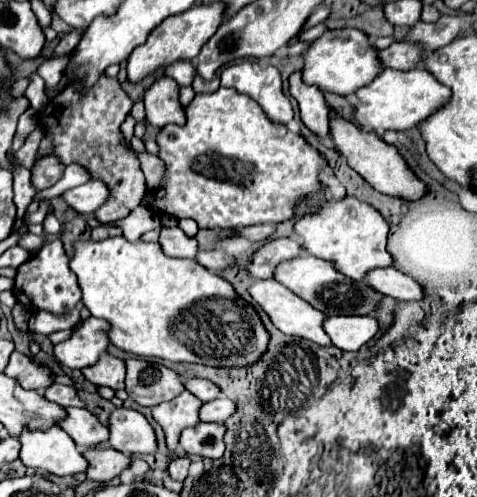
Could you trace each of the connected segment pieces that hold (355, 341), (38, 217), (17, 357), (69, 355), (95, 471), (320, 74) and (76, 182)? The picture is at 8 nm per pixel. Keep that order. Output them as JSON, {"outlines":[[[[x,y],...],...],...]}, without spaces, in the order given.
{"outlines":[[[[356,315],[328,317],[326,323],[322,323],[322,327],[330,335],[332,345],[342,351],[358,351],[378,331],[378,323],[370,315],[366,317],[356,317]]],[[[41,200],[39,209],[34,214],[25,213],[23,219],[26,220],[29,224],[42,224],[46,217],[47,210],[47,204],[44,202],[44,200]]],[[[14,351],[10,355],[10,361],[4,369],[4,373],[12,379],[18,379],[18,383],[24,389],[34,389],[34,391],[44,391],[48,385],[52,385],[50,379],[50,369],[38,365],[34,359]]],[[[86,319],[68,341],[54,347],[54,361],[70,369],[84,369],[94,365],[108,347],[106,329],[108,325],[104,319]]],[[[92,447],[82,453],[84,459],[88,461],[86,477],[90,481],[110,481],[118,477],[124,469],[130,465],[130,457],[122,455],[118,451],[112,451],[110,447]]],[[[328,29],[304,51],[302,81],[306,85],[316,85],[320,91],[350,95],[370,83],[382,69],[384,67],[378,61],[378,51],[370,45],[368,35],[358,29]]],[[[73,163],[65,168],[62,178],[55,185],[38,191],[34,197],[34,201],[40,201],[43,198],[52,199],[64,191],[80,186],[89,180],[91,180],[90,173],[81,165]]]]}

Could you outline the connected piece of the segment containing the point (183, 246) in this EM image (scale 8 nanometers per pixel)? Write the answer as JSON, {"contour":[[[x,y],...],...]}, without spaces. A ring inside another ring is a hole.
{"contour":[[[162,227],[158,243],[160,243],[164,255],[170,255],[170,257],[194,259],[196,249],[198,249],[196,239],[186,237],[180,227]]]}

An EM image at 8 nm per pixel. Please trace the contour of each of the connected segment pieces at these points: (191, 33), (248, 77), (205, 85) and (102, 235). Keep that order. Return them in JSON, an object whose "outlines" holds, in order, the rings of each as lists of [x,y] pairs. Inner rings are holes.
{"outlines":[[[[214,1],[214,3],[196,3],[194,7],[190,7],[190,11],[184,11],[182,15],[172,15],[170,19],[164,19],[160,27],[156,27],[144,45],[138,45],[130,57],[128,57],[128,79],[140,81],[144,79],[148,73],[156,71],[158,67],[166,67],[178,59],[194,59],[202,45],[216,33],[216,29],[222,25],[222,21],[226,19],[226,3],[222,1]]],[[[242,61],[226,67],[220,75],[224,87],[252,97],[274,123],[286,125],[292,117],[292,105],[282,91],[282,79],[276,67],[258,61]]],[[[196,75],[196,77],[194,77],[194,81],[192,81],[192,89],[194,89],[196,93],[216,91],[218,87],[220,87],[220,79],[218,79],[218,77],[214,77],[214,79],[210,79],[210,81],[204,81],[200,75]]],[[[100,225],[100,227],[92,229],[94,241],[100,241],[100,239],[106,239],[106,237],[112,237],[112,235],[122,235],[122,229],[116,227],[116,225]]]]}

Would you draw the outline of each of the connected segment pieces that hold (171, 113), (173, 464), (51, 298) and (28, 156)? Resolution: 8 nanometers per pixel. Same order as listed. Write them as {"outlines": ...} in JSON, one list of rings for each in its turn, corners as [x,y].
{"outlines":[[[[158,77],[146,91],[144,91],[144,105],[146,105],[146,121],[154,127],[164,127],[168,123],[184,125],[184,109],[178,103],[178,83],[172,77]]],[[[176,457],[174,461],[170,461],[168,465],[168,473],[172,479],[176,481],[184,481],[188,477],[188,467],[190,467],[190,459],[188,457]]],[[[54,239],[50,243],[46,243],[32,259],[28,259],[16,275],[16,283],[14,283],[14,295],[16,299],[28,309],[28,311],[50,311],[56,315],[62,315],[66,311],[72,311],[74,305],[82,299],[82,291],[78,289],[78,281],[76,275],[70,271],[68,267],[68,257],[64,253],[62,241]]],[[[38,125],[37,128],[28,136],[24,145],[14,154],[16,161],[23,167],[30,169],[36,159],[37,150],[44,137],[44,128]]]]}

